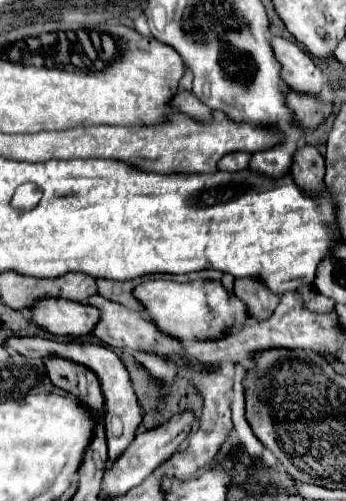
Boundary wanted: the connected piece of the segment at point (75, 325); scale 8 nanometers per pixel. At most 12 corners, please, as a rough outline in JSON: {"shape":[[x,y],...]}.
{"shape":[[43,296],[25,318],[53,336],[89,334],[99,318],[91,306]]}

